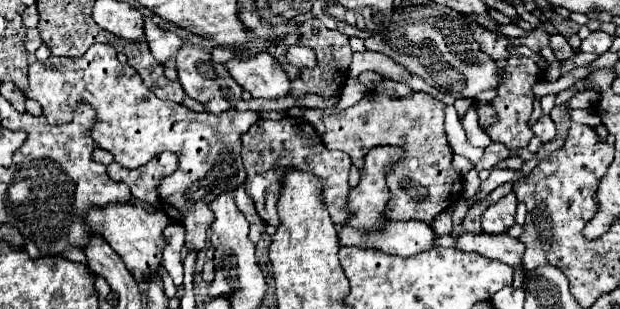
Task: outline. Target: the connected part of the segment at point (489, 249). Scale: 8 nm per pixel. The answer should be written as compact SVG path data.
M459 199L453 205L455 229L451 235L457 237L457 249L475 251L475 253L489 257L489 259L499 259L499 261L511 265L513 269L521 267L521 253L525 251L525 245L521 241L517 241L515 237L509 237L509 235L487 235L487 233L471 235L461 227L463 215L467 212L466 206L469 205L465 199Z

